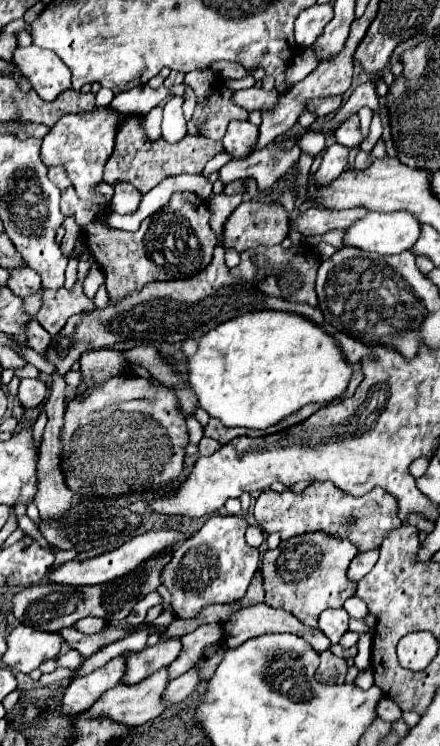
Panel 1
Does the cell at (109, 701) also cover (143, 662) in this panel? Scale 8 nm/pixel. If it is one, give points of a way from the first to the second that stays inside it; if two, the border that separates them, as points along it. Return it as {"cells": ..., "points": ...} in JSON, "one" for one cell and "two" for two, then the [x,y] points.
{"cells":"two","points":[[122,683],[137,684],[140,680],[156,672],[156,670],[168,667]]}

